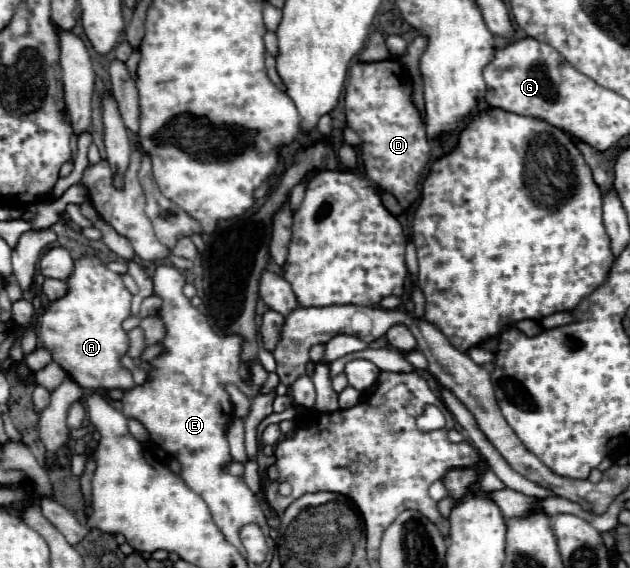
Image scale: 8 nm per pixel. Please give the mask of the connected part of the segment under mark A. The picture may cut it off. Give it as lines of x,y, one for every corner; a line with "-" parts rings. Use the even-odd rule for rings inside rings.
84,256
74,262
74,272
68,278
70,294
52,302
38,322
38,336
52,358
74,378
76,384
90,390
130,390
134,388
132,374
120,364
120,356
128,350
128,336
122,330
122,320
130,316
132,294
122,278
104,268
98,258

